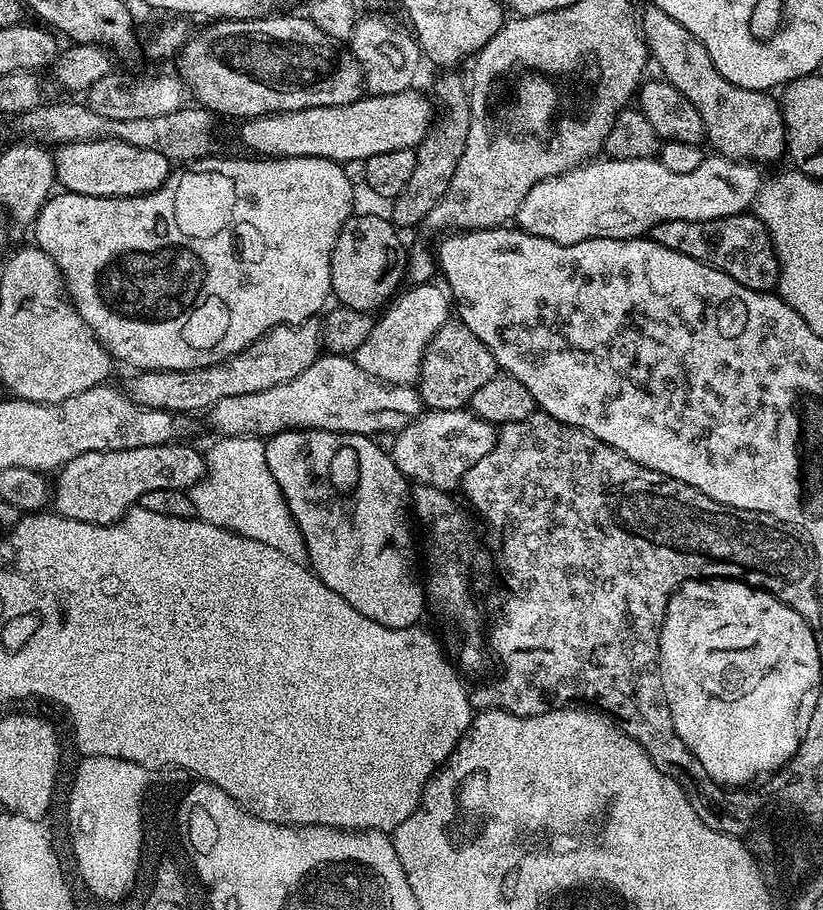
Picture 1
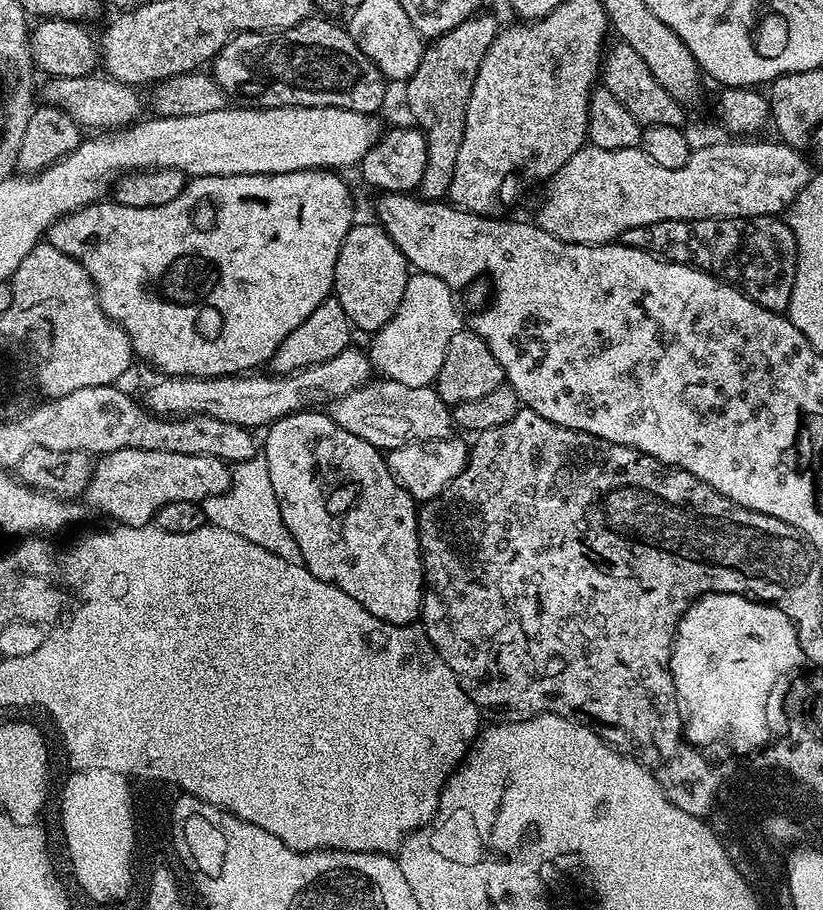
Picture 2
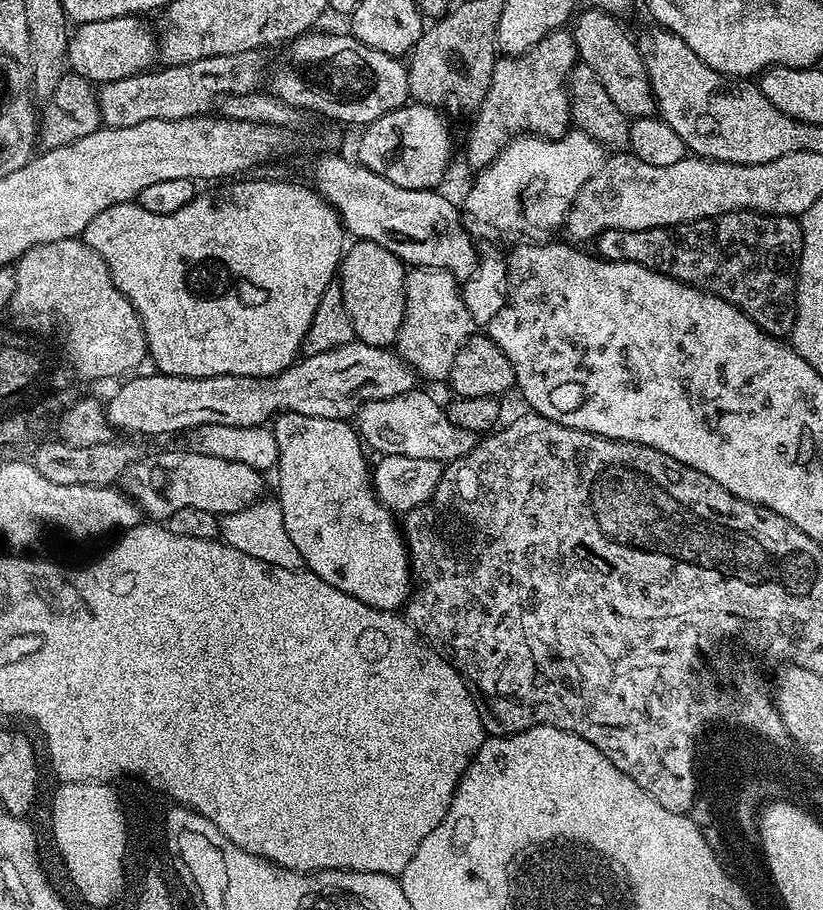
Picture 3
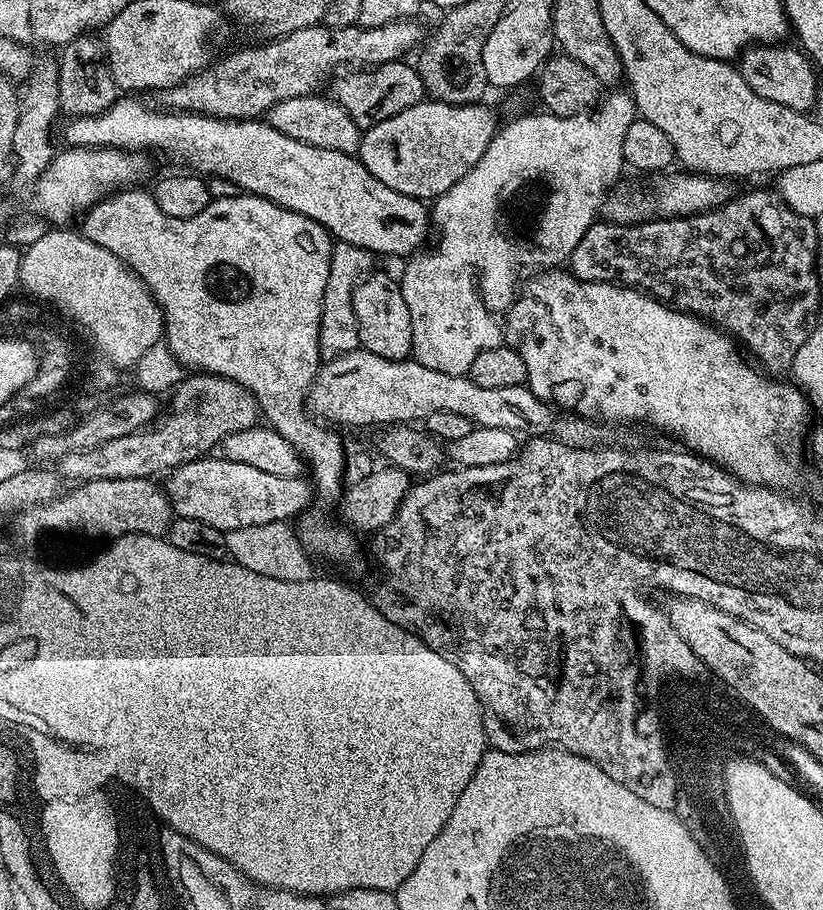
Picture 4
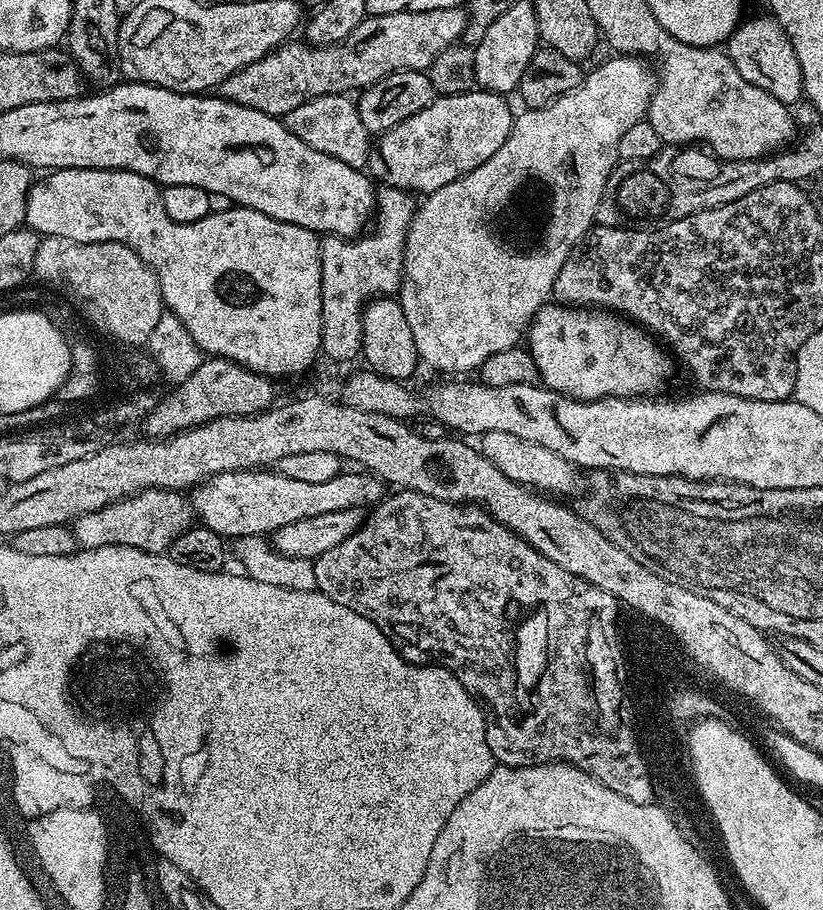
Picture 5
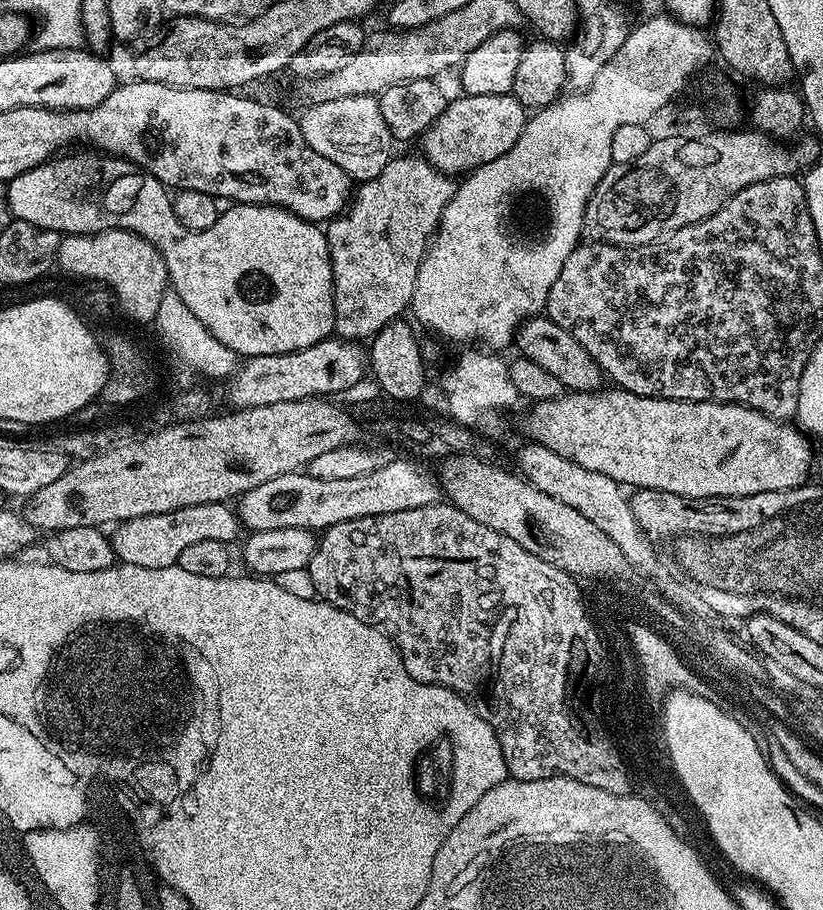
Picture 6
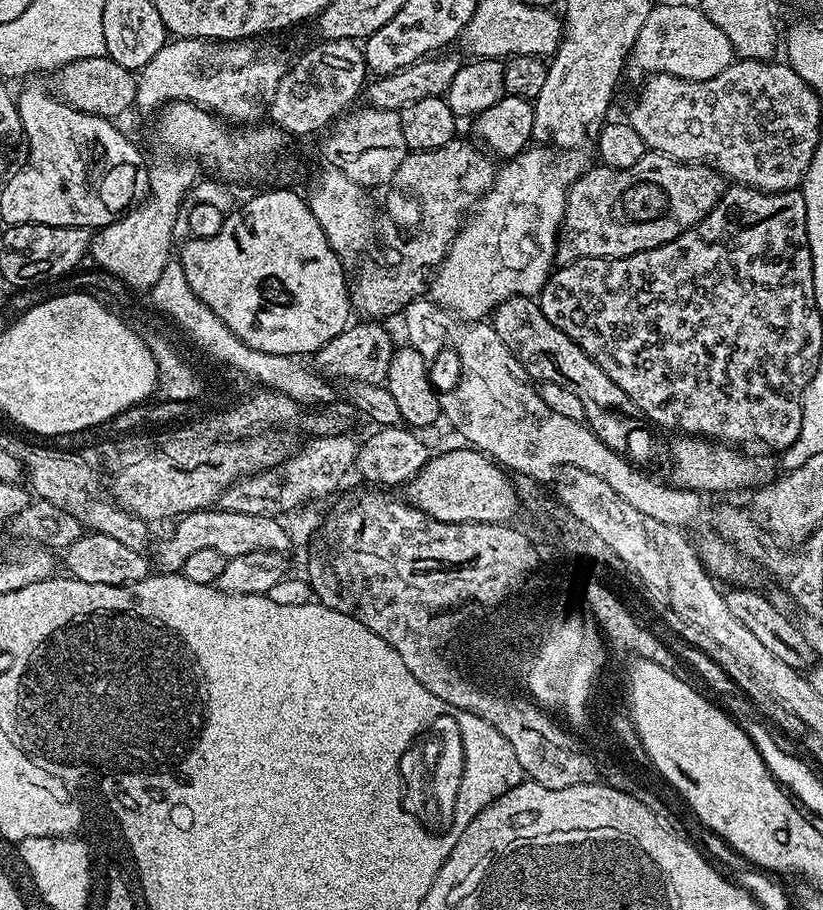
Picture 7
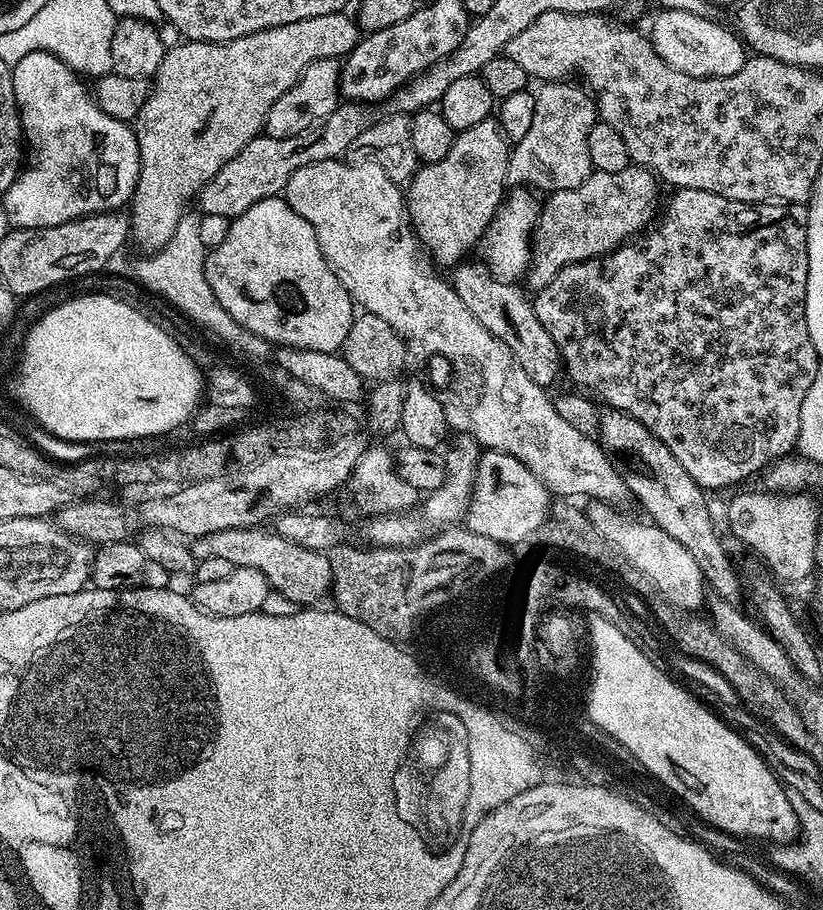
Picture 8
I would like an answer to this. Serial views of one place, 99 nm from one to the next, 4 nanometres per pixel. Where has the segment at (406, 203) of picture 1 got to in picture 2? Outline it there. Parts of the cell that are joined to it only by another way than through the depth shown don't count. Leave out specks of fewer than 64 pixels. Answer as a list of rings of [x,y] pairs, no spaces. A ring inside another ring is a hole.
[[[477,14],[462,22],[454,30],[435,37],[425,47],[422,62],[418,62],[418,70],[403,85],[404,100],[408,103],[408,112],[413,116],[426,138],[426,170],[422,170],[422,182],[418,192],[423,199],[443,201],[450,190],[450,182],[454,182],[454,166],[458,162],[458,149],[462,147],[462,134],[466,130],[466,106],[470,98],[470,90],[474,86],[474,78],[478,74],[478,66],[482,58],[486,58],[486,50],[494,42],[498,31],[498,23],[492,16]]]

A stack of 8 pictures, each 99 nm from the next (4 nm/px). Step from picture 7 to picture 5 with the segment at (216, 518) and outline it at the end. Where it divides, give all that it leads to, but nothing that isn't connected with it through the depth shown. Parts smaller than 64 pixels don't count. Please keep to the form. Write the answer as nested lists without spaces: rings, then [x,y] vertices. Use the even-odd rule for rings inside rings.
[[[148,488],[124,500],[107,504],[102,510],[82,514],[74,521],[74,531],[81,545],[90,548],[102,546],[134,546],[147,552],[167,553],[172,543],[194,524],[191,499],[184,500],[179,491],[170,488]]]

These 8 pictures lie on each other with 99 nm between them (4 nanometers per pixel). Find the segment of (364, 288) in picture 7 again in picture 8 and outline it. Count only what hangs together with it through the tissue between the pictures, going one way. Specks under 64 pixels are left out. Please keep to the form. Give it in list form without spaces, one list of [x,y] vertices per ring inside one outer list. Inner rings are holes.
[[[489,118],[478,122],[478,126],[456,133],[456,141],[446,158],[417,167],[411,180],[407,181],[409,221],[416,239],[437,269],[455,268],[475,244],[477,247],[483,241],[484,231],[504,203],[509,151],[510,141],[500,129],[499,119]]]

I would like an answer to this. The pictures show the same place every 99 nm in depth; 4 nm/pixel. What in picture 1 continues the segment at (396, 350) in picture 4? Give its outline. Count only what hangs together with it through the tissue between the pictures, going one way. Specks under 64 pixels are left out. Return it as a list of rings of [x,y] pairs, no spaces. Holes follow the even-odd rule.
[[[354,214],[344,223],[338,242],[334,242],[330,262],[332,296],[340,299],[337,301],[343,307],[372,314],[375,308],[383,309],[397,295],[399,284],[406,280],[409,257],[399,235],[396,225],[385,217],[383,220],[380,216]]]

